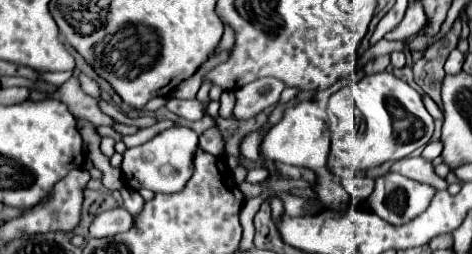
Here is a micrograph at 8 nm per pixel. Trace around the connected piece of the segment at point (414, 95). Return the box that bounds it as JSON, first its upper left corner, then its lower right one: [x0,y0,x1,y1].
[327,71,435,171]

